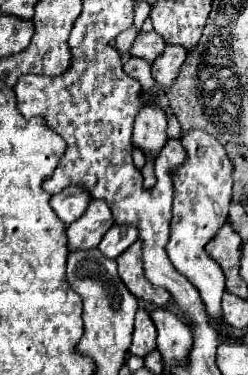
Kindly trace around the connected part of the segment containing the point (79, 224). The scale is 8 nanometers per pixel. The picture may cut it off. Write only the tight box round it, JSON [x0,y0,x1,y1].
[68,200,114,250]

